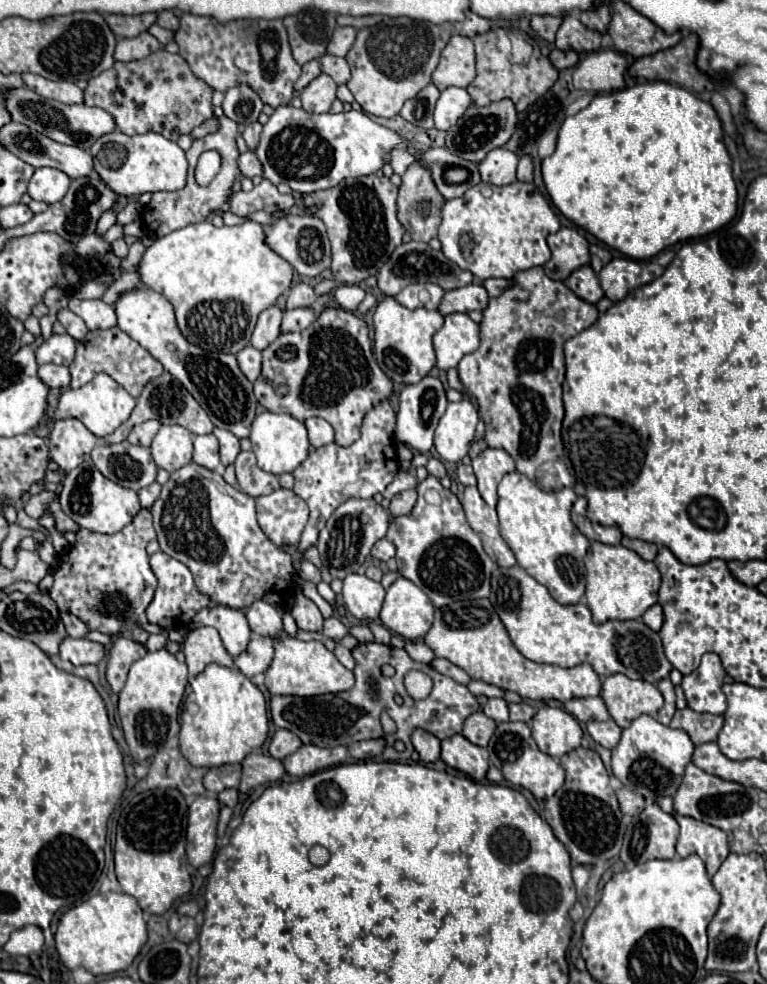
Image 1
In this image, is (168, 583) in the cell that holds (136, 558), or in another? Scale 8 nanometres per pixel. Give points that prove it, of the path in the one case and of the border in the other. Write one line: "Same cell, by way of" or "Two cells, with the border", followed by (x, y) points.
Two cells, with the border (144, 616), (158, 586), (157, 577), (153, 570), (151, 570), (150, 556)

